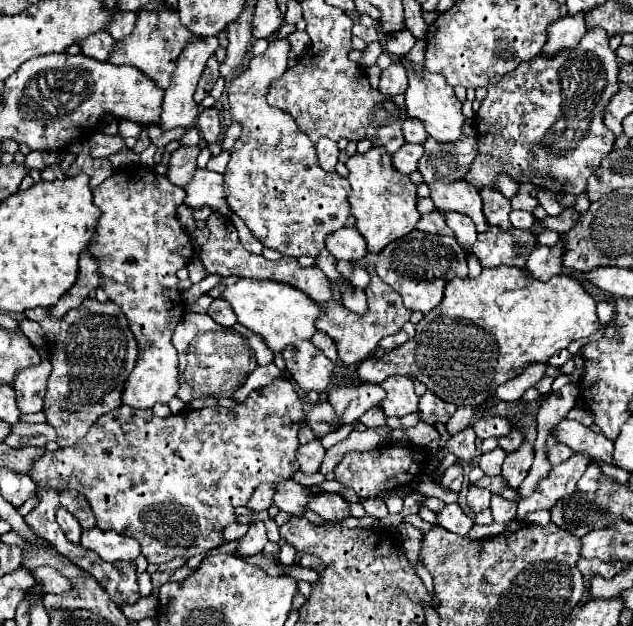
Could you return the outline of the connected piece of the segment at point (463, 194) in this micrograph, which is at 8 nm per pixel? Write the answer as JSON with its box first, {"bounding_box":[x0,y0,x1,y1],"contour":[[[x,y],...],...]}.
{"bounding_box":[428,180,490,232],"contour":[[[458,180],[458,182],[452,182],[452,184],[428,184],[432,194],[430,198],[434,200],[436,208],[440,212],[460,212],[460,214],[466,214],[474,220],[476,224],[476,230],[478,232],[486,232],[490,226],[484,218],[484,212],[482,212],[482,198],[480,198],[480,192],[466,180]]]}

